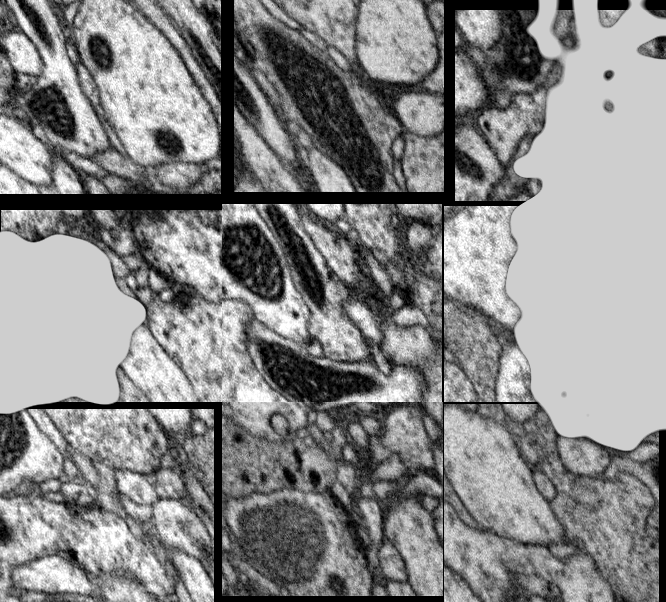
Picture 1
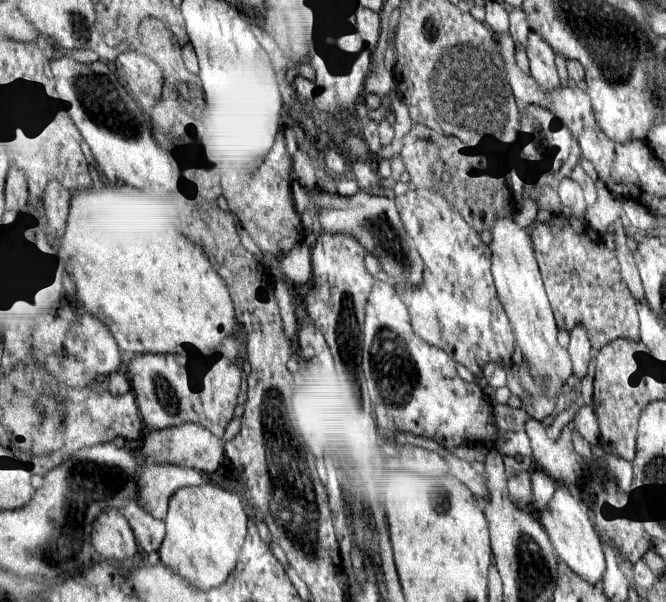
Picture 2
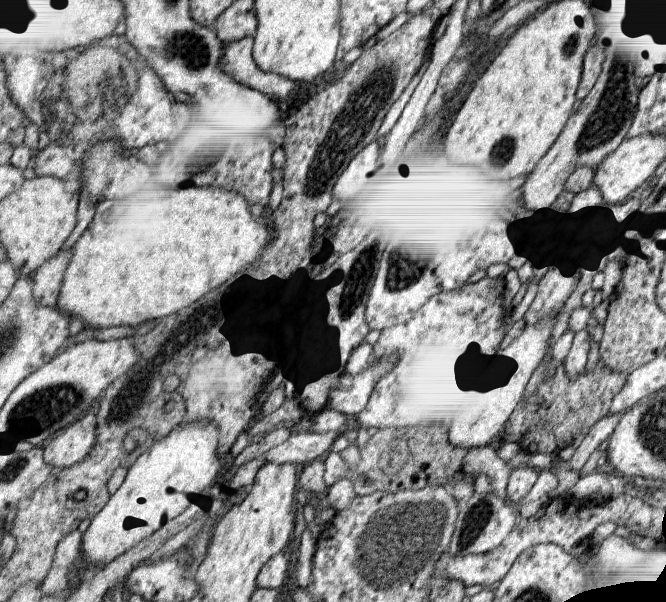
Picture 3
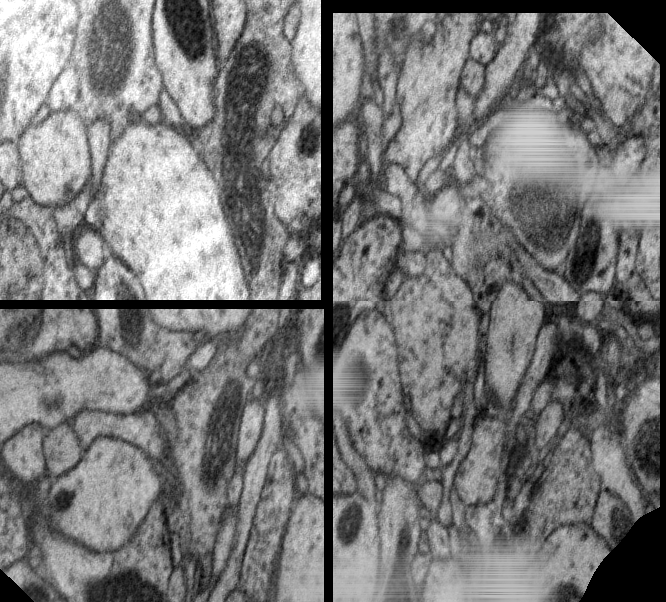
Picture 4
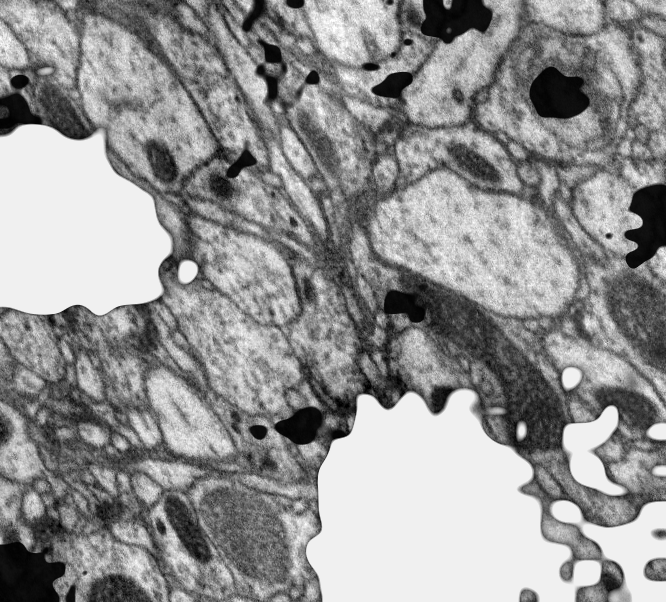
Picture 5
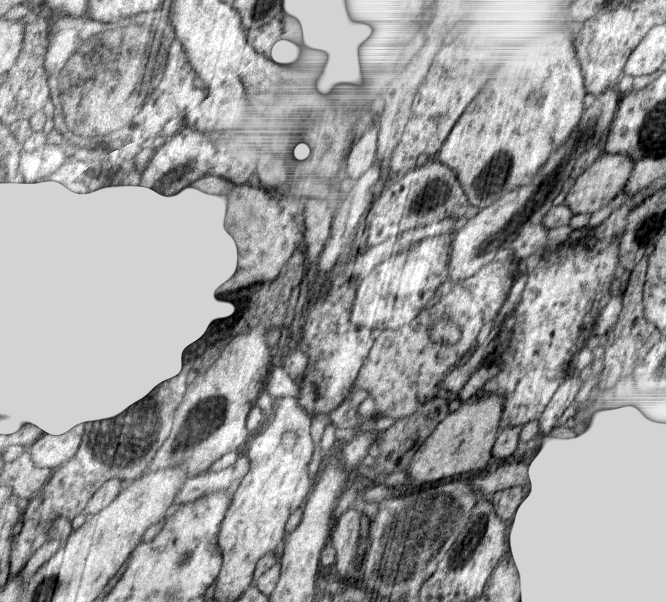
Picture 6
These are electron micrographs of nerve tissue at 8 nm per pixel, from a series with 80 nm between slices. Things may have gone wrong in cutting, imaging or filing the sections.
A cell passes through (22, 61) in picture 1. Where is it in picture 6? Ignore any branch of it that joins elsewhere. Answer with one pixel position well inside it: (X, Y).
(646, 59)

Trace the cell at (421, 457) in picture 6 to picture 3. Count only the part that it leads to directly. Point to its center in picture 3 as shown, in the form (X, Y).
(484, 409)

